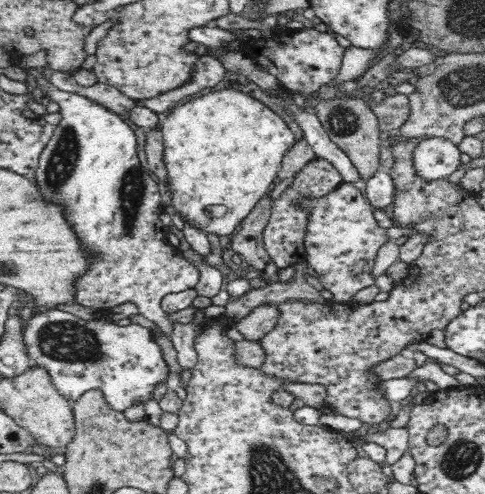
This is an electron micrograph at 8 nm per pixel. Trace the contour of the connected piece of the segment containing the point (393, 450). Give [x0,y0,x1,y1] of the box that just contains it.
[355,426,410,464]

